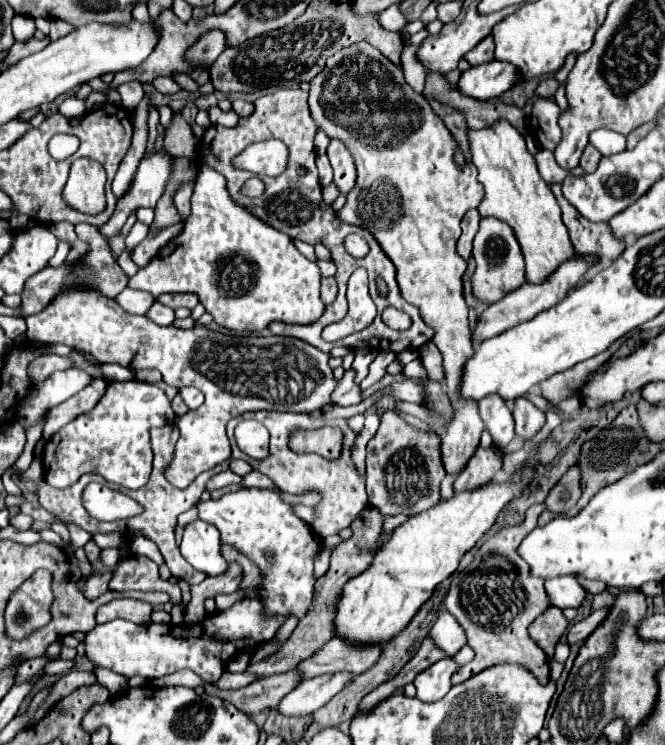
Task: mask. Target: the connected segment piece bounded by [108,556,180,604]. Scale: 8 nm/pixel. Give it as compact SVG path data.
M130 556L126 562L118 564L112 571L112 578L109 582L109 589L116 592L126 592L126 590L142 590L142 592L152 592L152 590L164 590L172 596L172 602L180 602L180 588L178 584L172 584L168 580L160 578L158 566L144 556Z

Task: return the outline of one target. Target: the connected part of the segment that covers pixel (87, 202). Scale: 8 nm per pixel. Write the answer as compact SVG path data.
M79 158L73 163L70 168L70 178L64 186L62 200L66 202L66 206L84 214L94 216L104 212L106 208L104 168L100 168L98 162L88 158Z

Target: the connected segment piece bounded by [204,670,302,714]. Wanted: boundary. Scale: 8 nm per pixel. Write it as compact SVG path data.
M290 670L286 674L276 674L276 676L266 676L256 680L254 684L248 684L246 688L238 690L220 690L210 682L204 682L204 690L212 696L220 696L222 700L232 702L236 708L240 708L246 714L256 714L264 708L276 708L288 692L300 684L300 672Z

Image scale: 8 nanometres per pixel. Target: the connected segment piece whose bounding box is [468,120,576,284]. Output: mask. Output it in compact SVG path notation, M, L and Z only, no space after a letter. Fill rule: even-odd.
M496 120L490 128L468 132L472 162L478 168L478 182L484 186L484 200L478 206L480 216L496 216L512 226L526 258L526 280L540 282L548 278L564 260L576 252L568 230L560 218L560 206L550 186L540 178L534 156L526 150L526 140L508 122Z

